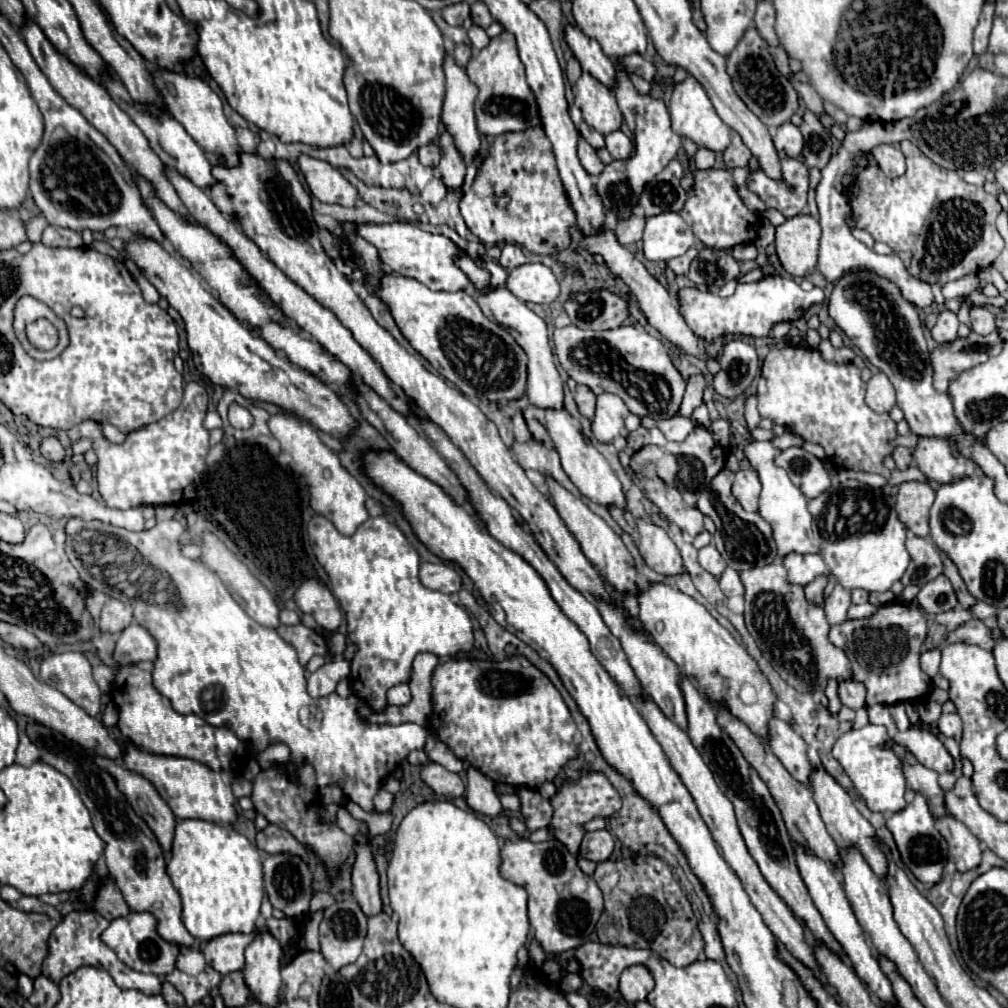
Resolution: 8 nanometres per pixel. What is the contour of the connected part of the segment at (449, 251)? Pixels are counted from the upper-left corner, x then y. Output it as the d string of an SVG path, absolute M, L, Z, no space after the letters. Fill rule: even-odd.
M392 222L392 224L356 224L356 232L370 244L376 246L384 270L396 272L408 278L416 278L430 290L466 290L470 280L454 264L454 258L462 252L452 240L420 230L412 222Z

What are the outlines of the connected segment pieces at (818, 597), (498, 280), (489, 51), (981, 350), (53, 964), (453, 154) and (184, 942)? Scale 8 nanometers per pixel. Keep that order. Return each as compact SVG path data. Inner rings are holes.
M822 574L820 578L816 578L814 582L810 582L806 588L804 588L804 592L806 592L806 598L808 600L812 600L812 602L818 602L818 604L822 604L822 592L824 592L824 588L826 588L826 584L830 582L830 576L828 574Z
M480 260L480 264L486 268L486 270L490 270L490 274L492 274L492 280L490 280L490 284L492 286L502 286L502 284L506 284L506 278L508 278L508 272L498 264L498 262L484 262L484 260Z
M504 30L500 36L492 38L486 48L470 58L466 72L468 78L472 78L472 82L478 86L476 124L482 134L494 138L504 132L518 132L528 126L540 124L538 104L526 82L524 64L516 54L516 38L512 38L512 34Z
M998 330L986 336L970 332L966 338L956 338L954 342L938 346L930 356L934 366L934 388L946 392L948 384L962 370L986 362L988 358L1000 354L1002 348L1004 338L998 334Z
M76 910L70 912L52 932L48 946L50 946L50 954L42 964L42 976L50 978L52 982L60 982L64 976L76 972L80 966L96 966L96 968L104 968L108 974L112 974L114 982L120 988L134 988L140 990L144 994L160 994L160 980L154 974L144 974L144 972L136 972L132 968L128 968L122 960L118 960L118 956L114 954L114 950L110 950L102 940L102 932L108 928L108 920L100 918L100 914L96 912L88 912L88 910Z
M444 130L438 138L438 146L442 150L442 160L438 164L440 176L448 188L460 188L466 176L466 162L462 154L456 150L456 144L452 142L452 134Z
M28 722L26 728L30 740L42 750L42 762L54 766L60 770L64 776L70 778L70 782L76 786L80 792L82 802L90 810L92 824L96 834L106 842L104 848L104 858L106 866L110 870L110 878L116 882L120 888L124 900L128 902L130 910L134 912L150 912L158 920L158 934L176 946L192 946L194 938L188 934L186 926L182 924L180 912L182 912L182 898L178 890L172 886L172 880L164 872L166 862L164 862L164 852L152 834L152 830L146 826L142 818L136 816L132 806L126 802L124 794L116 788L116 782L110 774L100 770L88 756L84 748L78 744L66 740L62 734L38 724L38 722Z

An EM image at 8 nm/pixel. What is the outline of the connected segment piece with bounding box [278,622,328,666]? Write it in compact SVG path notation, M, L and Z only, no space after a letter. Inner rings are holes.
M302 622L296 624L296 626L284 626L284 624L280 624L278 626L278 634L296 648L298 660L300 660L302 666L306 666L308 660L314 654L328 654L326 640L320 634L316 634L314 630L306 628Z

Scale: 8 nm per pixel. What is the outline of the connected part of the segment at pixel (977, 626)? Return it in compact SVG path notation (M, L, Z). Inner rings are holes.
M972 618L970 622L958 626L952 634L948 634L948 644L952 642L966 642L966 644L976 644L984 650L994 650L994 636L992 636L992 628L986 626L980 618Z

